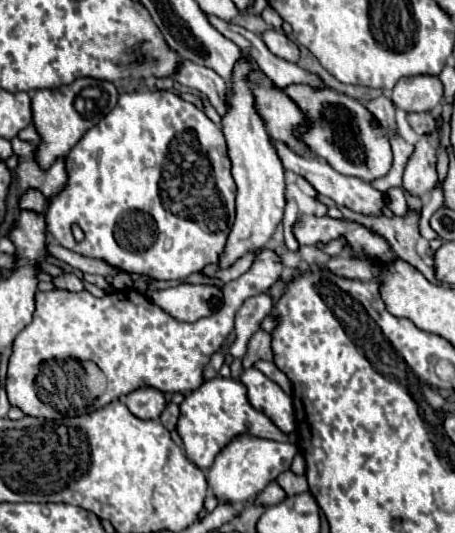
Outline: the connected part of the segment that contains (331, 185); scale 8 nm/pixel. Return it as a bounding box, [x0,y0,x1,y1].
[274,141,386,215]

